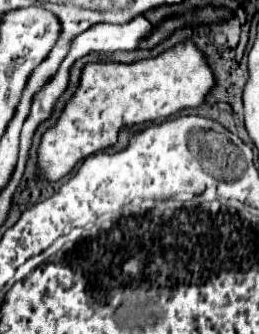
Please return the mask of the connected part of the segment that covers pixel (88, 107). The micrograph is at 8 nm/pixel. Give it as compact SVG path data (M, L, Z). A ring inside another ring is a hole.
M184 42L160 58L136 64L88 64L58 124L42 136L38 148L40 174L52 182L64 178L82 158L114 146L120 128L166 118L182 108L196 108L212 86L212 70L194 42Z

